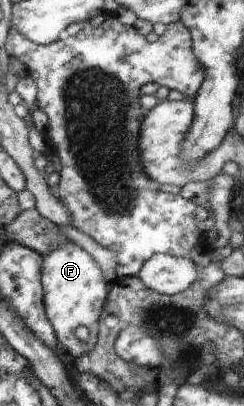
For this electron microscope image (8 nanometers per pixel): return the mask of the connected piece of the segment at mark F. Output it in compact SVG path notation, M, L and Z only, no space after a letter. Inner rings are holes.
M67 241L43 257L41 284L46 316L57 340L74 358L89 354L96 346L100 314L106 304L110 286L104 279L100 266L86 250ZM80 326L88 330L86 340L80 341L76 337L75 330Z

